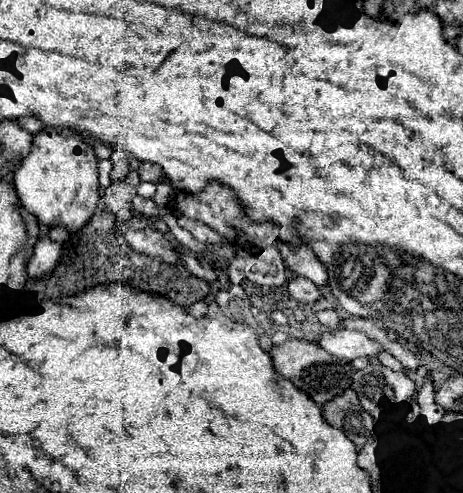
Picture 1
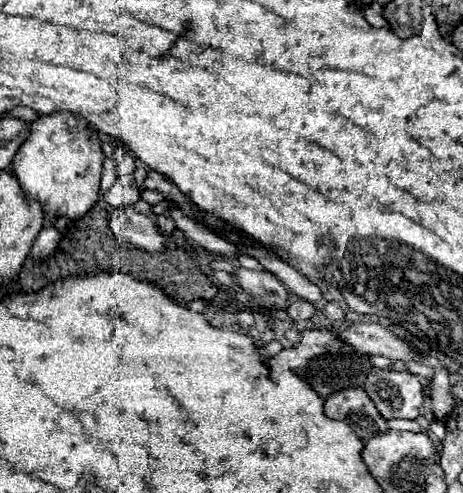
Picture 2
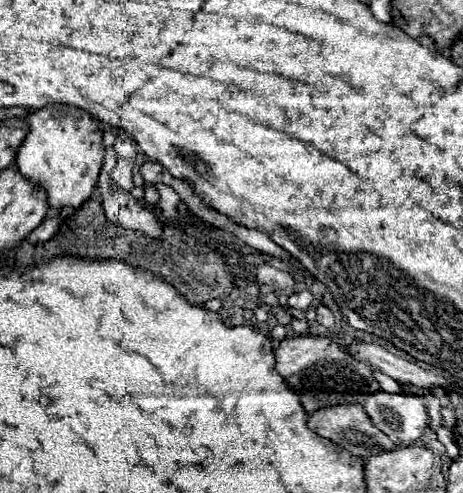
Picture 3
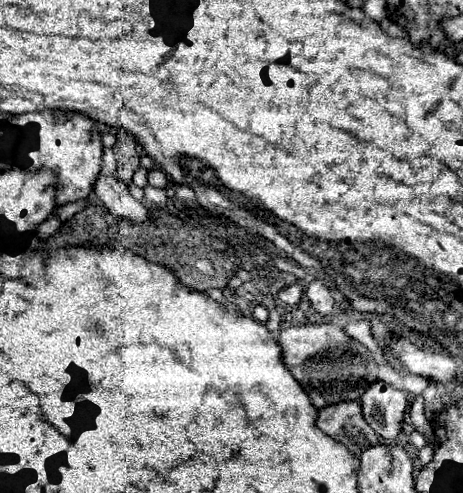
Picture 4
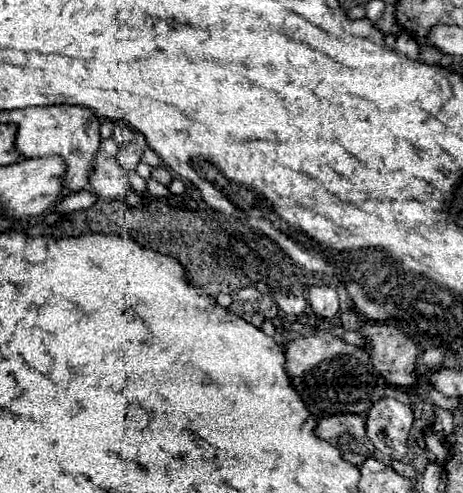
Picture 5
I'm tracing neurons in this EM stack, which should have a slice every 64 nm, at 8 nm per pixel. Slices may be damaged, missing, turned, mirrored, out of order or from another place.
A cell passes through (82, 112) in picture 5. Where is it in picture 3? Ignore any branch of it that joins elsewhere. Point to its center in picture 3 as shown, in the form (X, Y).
(65, 151)

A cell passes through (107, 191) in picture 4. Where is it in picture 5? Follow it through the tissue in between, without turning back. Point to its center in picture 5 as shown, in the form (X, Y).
(108, 179)

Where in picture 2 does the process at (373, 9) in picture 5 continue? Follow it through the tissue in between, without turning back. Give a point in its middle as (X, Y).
(373, 14)

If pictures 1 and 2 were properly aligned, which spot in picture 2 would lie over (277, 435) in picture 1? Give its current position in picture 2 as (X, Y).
(270, 422)

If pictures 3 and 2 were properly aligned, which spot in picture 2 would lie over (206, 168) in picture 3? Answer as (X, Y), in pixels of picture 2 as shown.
(210, 183)

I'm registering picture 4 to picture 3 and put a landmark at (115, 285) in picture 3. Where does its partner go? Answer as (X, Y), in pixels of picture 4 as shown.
(117, 279)

